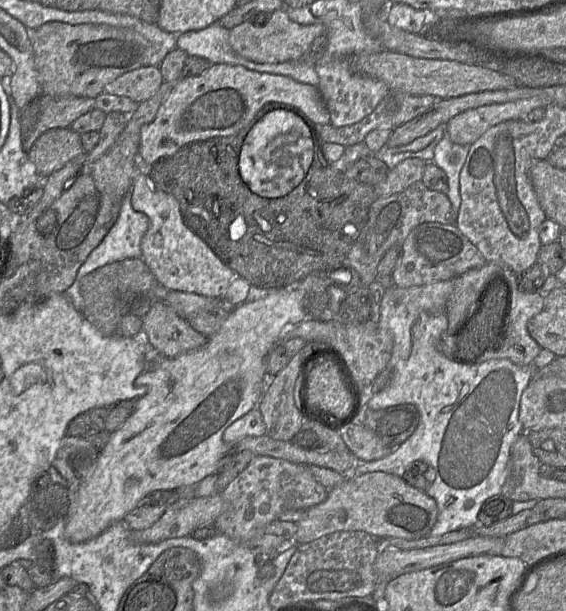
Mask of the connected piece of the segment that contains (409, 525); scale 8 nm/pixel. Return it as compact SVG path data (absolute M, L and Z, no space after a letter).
M369 472L357 476L346 475L347 479L340 485L328 489L326 499L306 510L305 516L297 522L294 543L301 545L312 542L325 535L338 531L364 531L377 540L400 538L414 540L430 535L438 516L438 507L433 498L411 485L402 476L385 473Z

